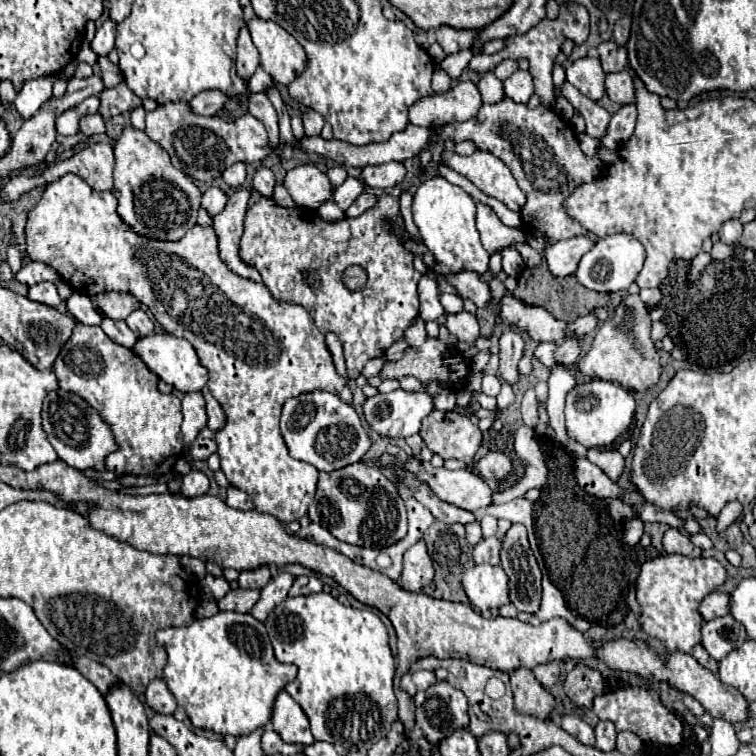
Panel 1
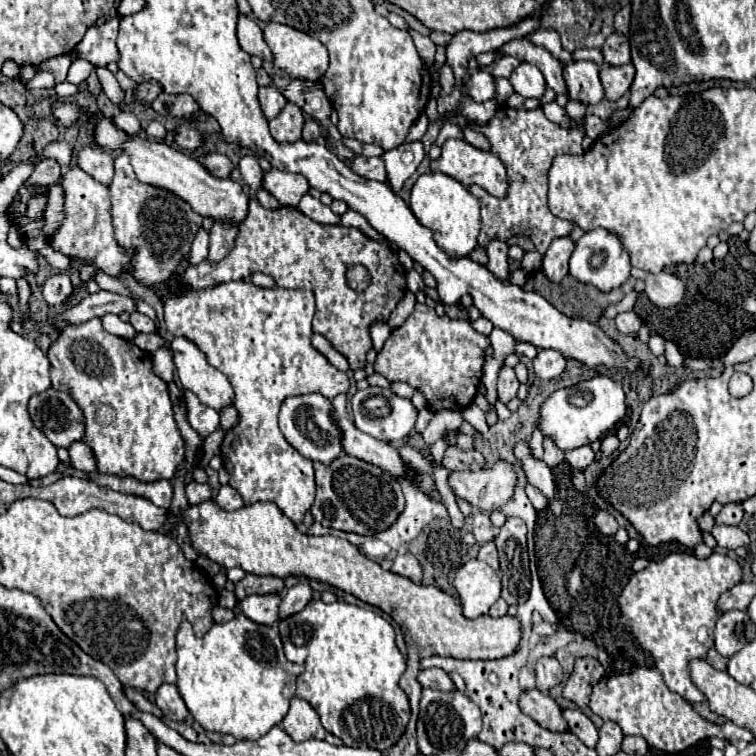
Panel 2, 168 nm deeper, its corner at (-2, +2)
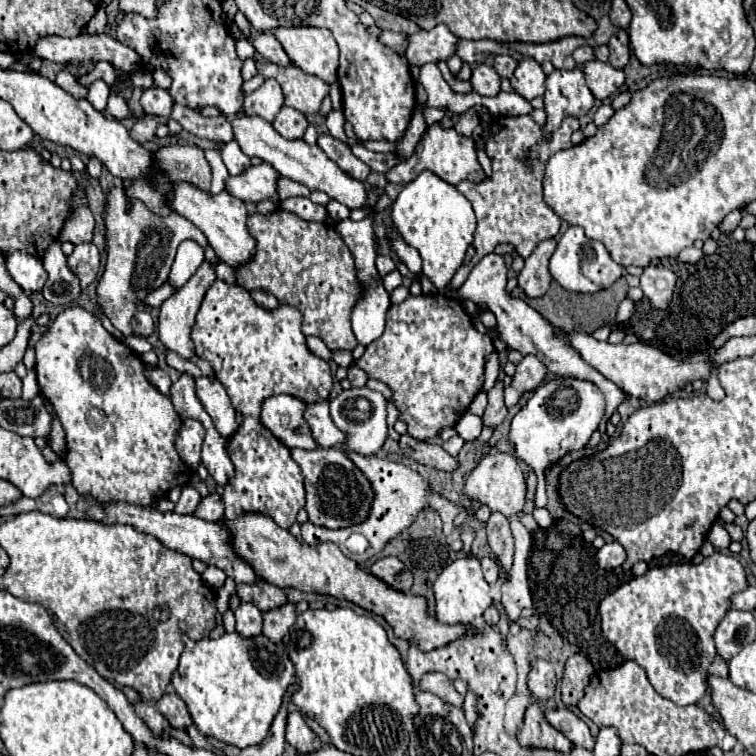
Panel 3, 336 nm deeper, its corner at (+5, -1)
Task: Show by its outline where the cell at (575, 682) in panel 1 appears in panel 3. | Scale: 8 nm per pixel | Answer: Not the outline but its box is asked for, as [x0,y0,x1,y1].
[562,654,595,706]

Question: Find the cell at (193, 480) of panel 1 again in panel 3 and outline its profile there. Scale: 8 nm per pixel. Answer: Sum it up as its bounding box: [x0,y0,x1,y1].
[174,486,202,514]

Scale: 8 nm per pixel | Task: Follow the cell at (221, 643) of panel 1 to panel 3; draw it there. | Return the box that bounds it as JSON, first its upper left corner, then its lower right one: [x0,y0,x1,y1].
[172,632,296,748]

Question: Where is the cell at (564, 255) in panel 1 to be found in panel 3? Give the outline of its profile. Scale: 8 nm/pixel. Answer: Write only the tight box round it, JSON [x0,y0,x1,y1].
[518,240,556,298]

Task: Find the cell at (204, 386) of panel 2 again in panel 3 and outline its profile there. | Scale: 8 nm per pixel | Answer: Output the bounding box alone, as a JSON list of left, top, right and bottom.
[196,378,238,438]

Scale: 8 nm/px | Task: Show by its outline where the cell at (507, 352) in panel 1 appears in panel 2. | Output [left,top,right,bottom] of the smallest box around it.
[497,365,519,403]

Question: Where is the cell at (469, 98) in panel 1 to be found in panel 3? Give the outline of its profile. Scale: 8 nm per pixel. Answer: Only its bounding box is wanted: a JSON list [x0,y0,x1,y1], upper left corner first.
[470,64,500,96]

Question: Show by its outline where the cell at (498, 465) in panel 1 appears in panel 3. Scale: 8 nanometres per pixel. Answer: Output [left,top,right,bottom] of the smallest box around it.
[398,434,456,472]

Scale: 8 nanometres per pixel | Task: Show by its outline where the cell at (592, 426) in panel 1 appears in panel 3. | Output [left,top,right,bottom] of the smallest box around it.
[510,378,604,508]

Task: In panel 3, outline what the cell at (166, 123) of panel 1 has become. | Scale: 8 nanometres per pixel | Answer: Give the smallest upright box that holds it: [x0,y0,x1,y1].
[272,106,308,140]

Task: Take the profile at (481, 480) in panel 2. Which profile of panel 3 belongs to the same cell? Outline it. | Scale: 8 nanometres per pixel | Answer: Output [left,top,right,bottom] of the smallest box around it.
[464,454,526,516]

